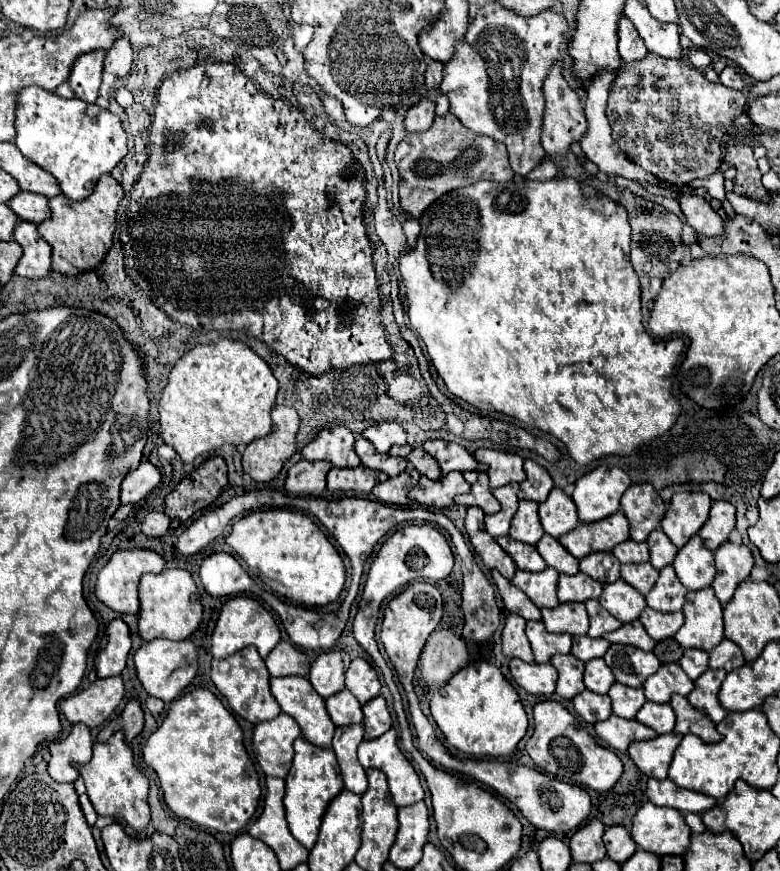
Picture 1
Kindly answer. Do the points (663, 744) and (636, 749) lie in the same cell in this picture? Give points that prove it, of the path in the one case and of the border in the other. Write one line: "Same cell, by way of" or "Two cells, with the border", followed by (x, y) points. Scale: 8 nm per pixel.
Same cell, by way of (637, 748)

